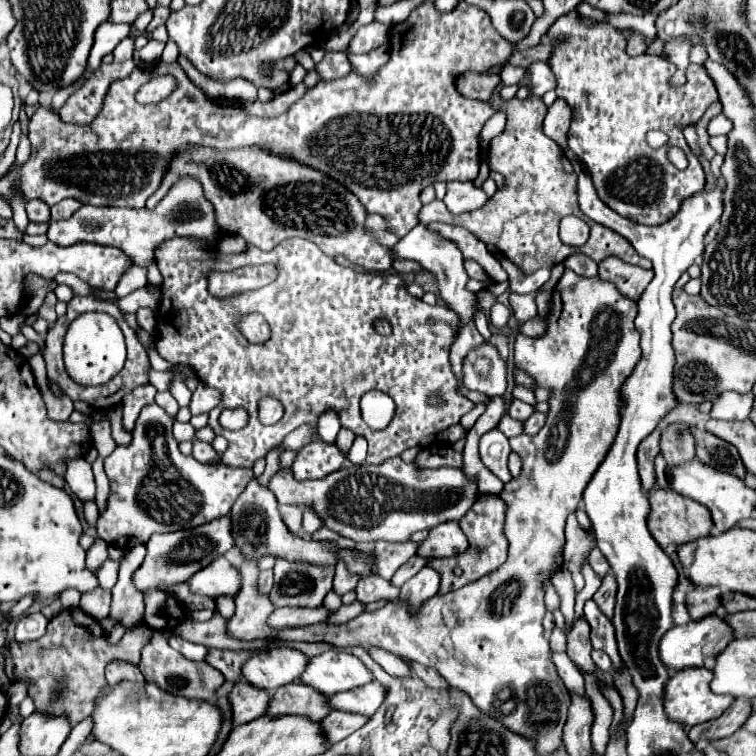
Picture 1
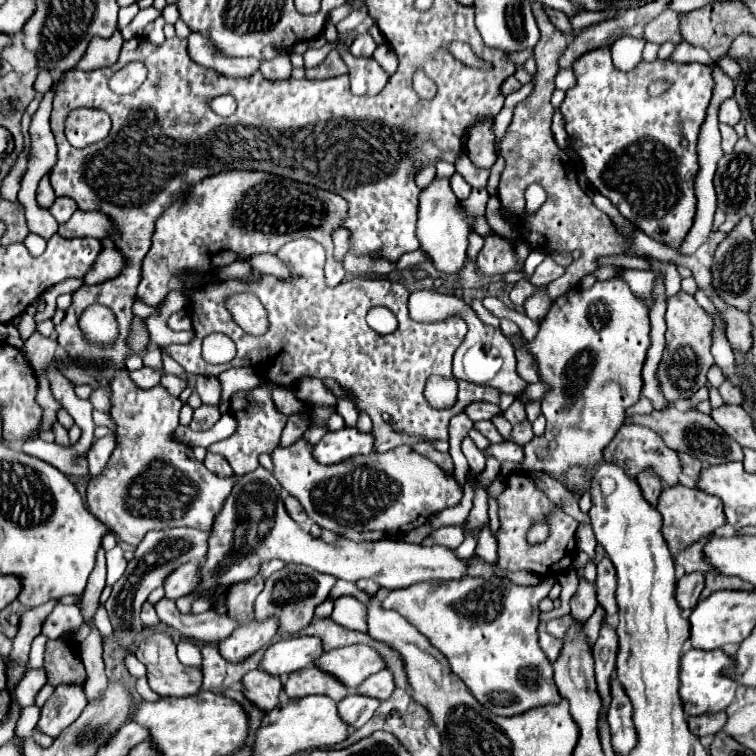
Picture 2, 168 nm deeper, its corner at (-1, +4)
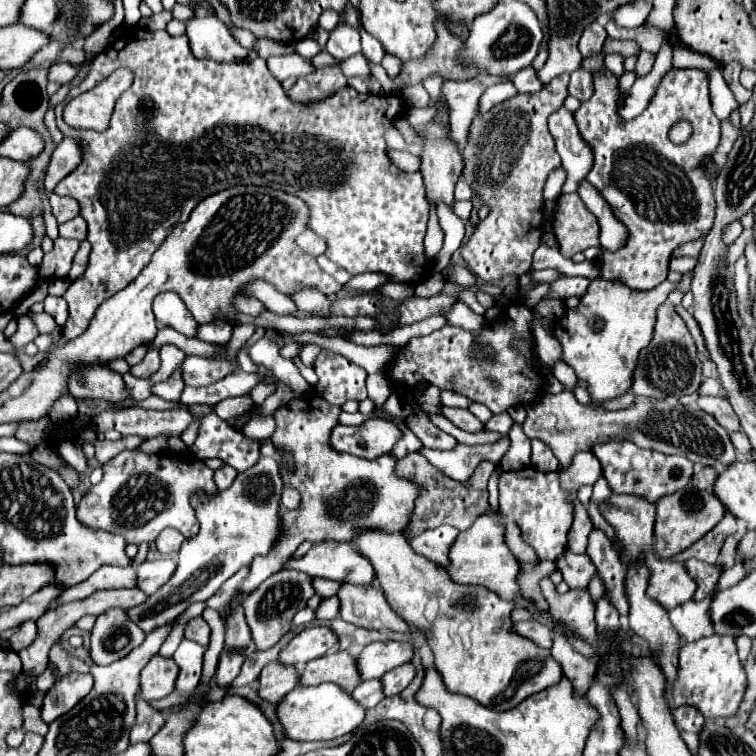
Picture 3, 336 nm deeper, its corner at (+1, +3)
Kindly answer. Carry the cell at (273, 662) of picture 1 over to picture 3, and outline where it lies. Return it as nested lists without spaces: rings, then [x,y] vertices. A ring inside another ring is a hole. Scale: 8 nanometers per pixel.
[[[308,627],[300,631],[282,651],[280,661],[286,665],[302,667],[304,663],[326,655],[338,647],[338,637],[328,627]]]

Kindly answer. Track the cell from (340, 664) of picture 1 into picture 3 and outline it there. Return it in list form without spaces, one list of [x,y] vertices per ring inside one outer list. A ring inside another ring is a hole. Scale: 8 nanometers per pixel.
[[[382,641],[370,643],[358,655],[358,671],[362,679],[376,679],[388,673],[390,669],[408,663],[414,655],[414,649],[406,641]]]

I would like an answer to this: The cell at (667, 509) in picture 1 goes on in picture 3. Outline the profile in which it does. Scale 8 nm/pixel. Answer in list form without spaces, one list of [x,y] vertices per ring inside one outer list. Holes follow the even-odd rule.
[[[678,491],[662,497],[656,503],[656,525],[654,525],[654,549],[662,559],[670,559],[678,555],[682,549],[694,545],[698,537],[706,535],[718,521],[724,517],[724,505],[710,491]]]

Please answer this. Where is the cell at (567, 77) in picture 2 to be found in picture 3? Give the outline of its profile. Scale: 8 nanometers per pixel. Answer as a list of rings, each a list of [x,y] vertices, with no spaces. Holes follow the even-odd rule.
[[[578,69],[574,73],[570,73],[570,85],[568,85],[568,93],[572,97],[576,97],[578,101],[588,101],[594,93],[594,79],[590,71]]]

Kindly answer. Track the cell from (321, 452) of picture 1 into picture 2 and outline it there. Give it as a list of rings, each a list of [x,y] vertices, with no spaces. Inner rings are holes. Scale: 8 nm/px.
[[[342,428],[338,432],[326,432],[312,454],[318,464],[338,464],[356,454],[370,454],[372,442],[372,434],[362,434],[356,428]]]

